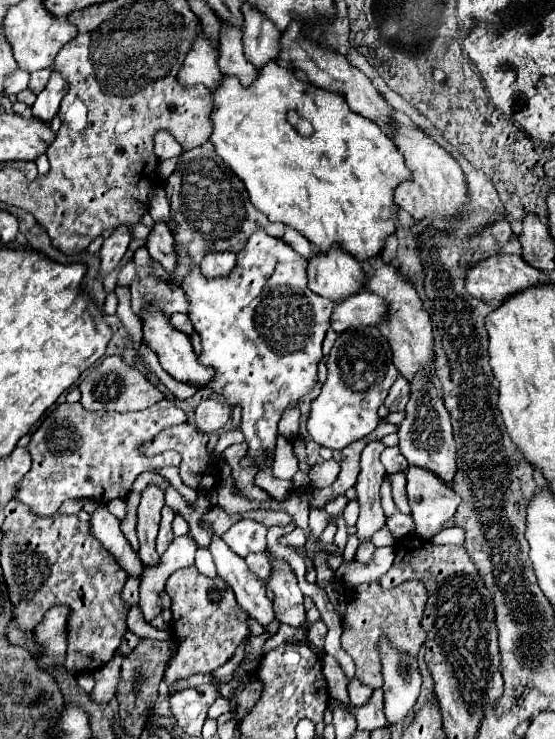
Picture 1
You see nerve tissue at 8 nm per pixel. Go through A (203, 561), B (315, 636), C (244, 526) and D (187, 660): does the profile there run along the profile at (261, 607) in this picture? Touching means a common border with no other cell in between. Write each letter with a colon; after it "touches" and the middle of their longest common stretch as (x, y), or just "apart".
A: touches (213, 561)
B: apart
C: touches (230, 548)
D: touches (234, 595)

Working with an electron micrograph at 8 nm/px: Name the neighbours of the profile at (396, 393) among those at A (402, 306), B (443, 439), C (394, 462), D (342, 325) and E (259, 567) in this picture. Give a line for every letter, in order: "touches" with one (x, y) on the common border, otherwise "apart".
A: touches (404, 377)
B: touches (409, 396)
C: apart
D: apart
E: apart

